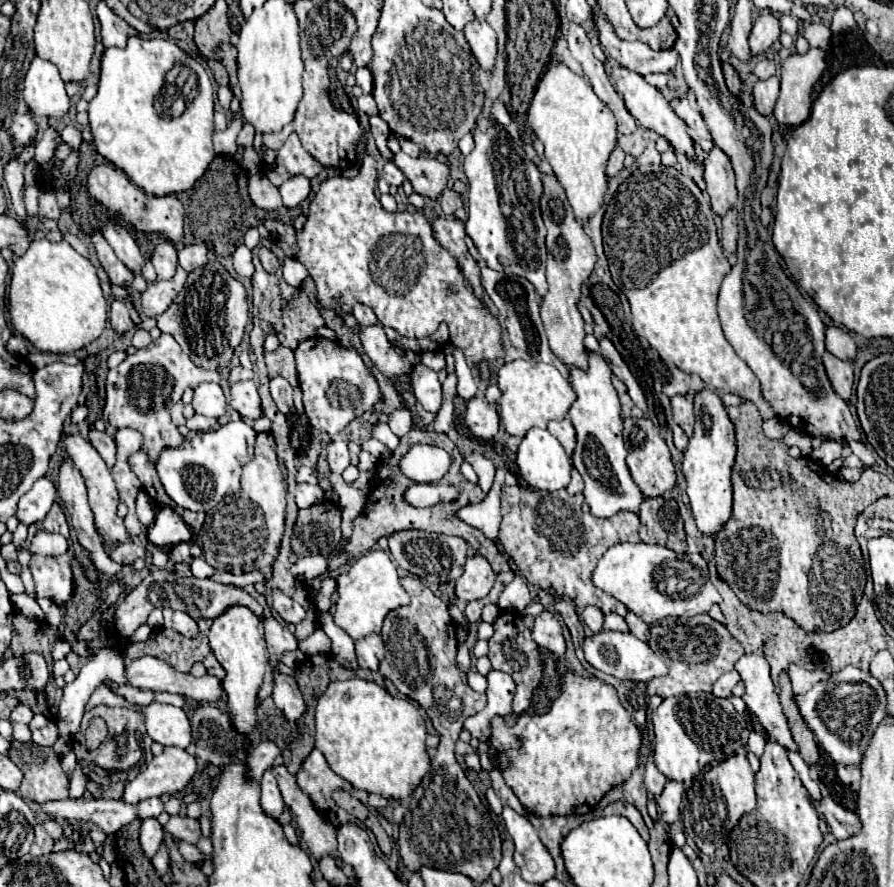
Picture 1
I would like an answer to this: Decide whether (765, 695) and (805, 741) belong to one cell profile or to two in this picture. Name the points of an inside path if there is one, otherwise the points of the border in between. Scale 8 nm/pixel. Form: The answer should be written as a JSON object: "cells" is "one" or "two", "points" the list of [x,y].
{"cells":"two","points":[[779,696],[780,704],[783,713],[785,714],[793,741],[795,741],[795,743],[797,744],[797,751]]}

